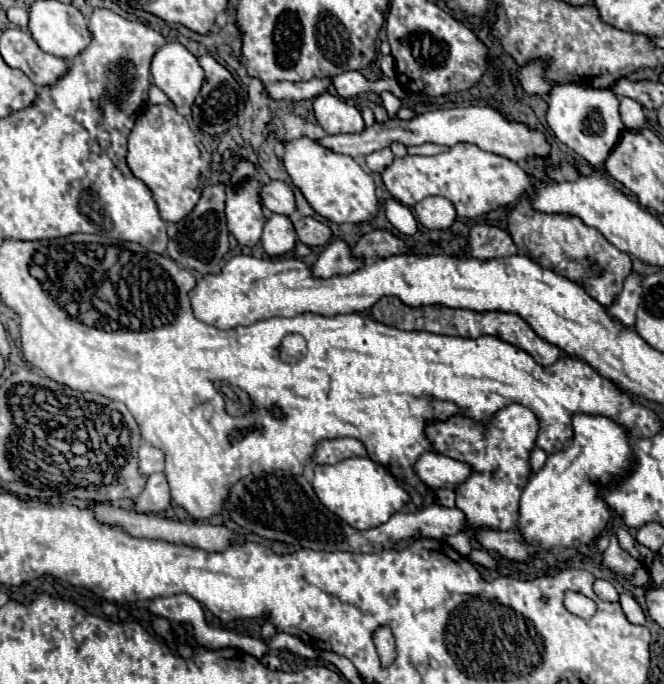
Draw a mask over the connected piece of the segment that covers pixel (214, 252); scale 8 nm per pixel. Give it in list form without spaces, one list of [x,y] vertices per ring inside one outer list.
[[[206,186],[196,208],[176,224],[168,224],[168,256],[196,274],[218,274],[228,254],[228,230],[224,216],[224,186]]]

